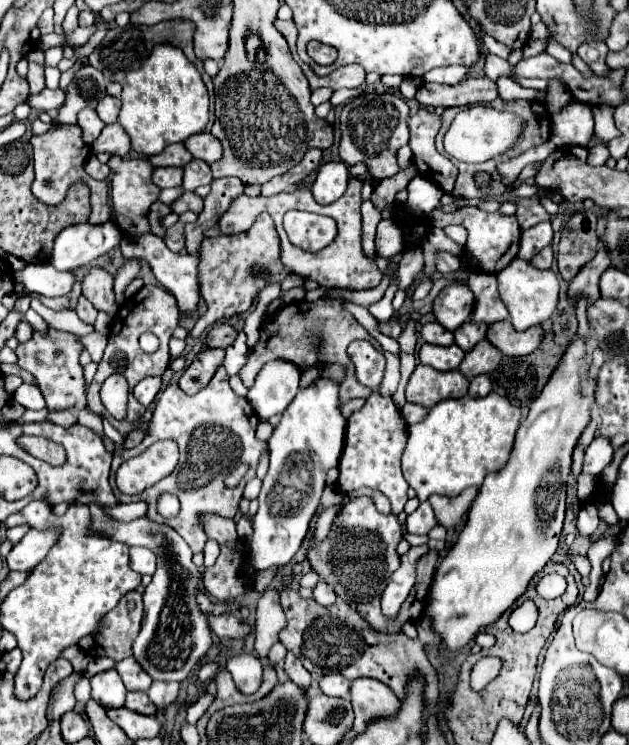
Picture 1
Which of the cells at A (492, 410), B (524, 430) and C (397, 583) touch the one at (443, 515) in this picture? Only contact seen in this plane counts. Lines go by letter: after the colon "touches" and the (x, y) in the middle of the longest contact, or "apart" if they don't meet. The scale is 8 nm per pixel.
A: touches (452, 496)
B: touches (474, 500)
C: apart

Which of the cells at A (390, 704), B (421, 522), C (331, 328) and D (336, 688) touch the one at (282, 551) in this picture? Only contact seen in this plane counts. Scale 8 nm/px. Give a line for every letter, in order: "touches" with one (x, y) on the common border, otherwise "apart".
A: apart
B: apart
C: touches (338, 394)
D: apart

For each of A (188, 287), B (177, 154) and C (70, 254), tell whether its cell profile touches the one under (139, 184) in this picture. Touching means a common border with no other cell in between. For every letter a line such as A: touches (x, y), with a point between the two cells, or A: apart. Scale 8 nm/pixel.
A: touches (136, 234)
B: touches (150, 162)
C: touches (119, 228)

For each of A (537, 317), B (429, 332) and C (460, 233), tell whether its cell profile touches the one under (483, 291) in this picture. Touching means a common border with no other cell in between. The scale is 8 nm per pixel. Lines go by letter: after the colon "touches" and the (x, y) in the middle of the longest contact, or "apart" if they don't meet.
A: touches (500, 296)
B: apart
C: apart

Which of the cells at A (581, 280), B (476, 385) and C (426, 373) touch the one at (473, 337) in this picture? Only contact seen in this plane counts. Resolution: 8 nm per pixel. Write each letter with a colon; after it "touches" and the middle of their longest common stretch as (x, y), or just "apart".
A: apart
B: apart
C: apart

